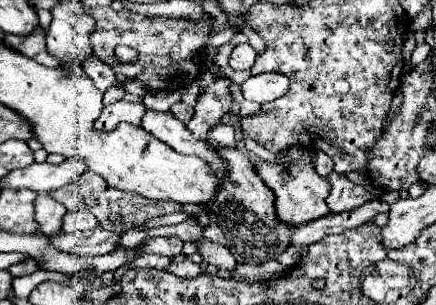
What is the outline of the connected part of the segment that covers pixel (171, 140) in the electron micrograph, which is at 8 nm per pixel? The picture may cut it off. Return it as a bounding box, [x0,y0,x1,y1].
[142,110,226,182]

